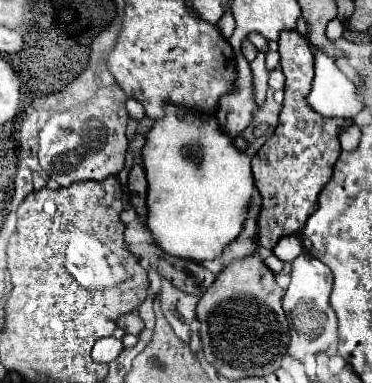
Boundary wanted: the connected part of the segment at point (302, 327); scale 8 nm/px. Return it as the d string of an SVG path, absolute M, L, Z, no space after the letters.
M300 254L292 260L290 286L282 298L282 308L290 322L290 346L286 356L304 362L308 354L316 356L320 352L330 352L332 344L338 342L338 318L328 302L332 290L332 272L318 258L310 254Z

